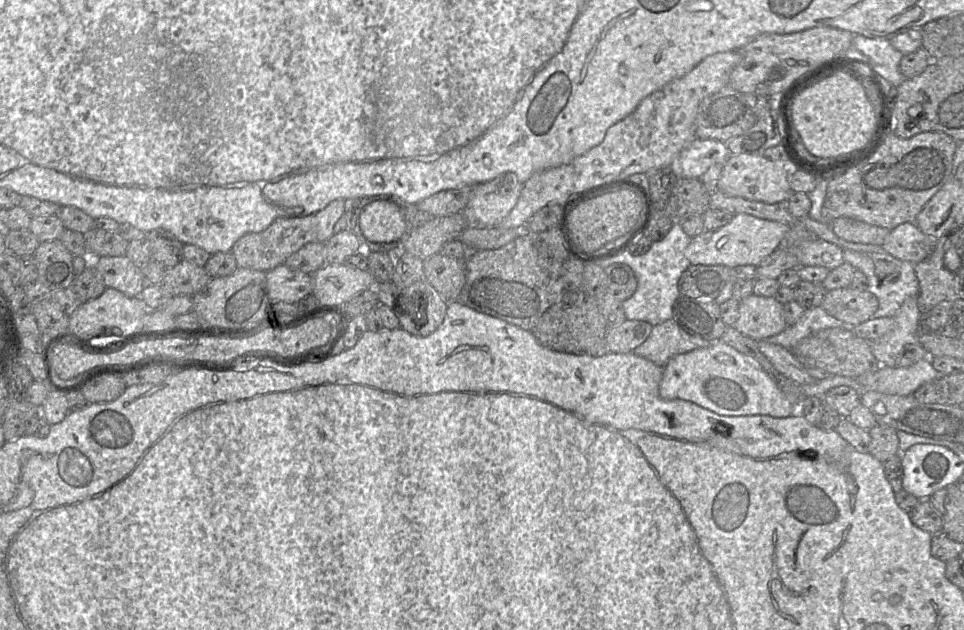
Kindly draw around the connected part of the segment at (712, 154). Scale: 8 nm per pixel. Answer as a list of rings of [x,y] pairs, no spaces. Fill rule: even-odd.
[[[692,141],[669,167],[677,179],[700,179],[713,164],[724,164],[730,154],[724,142]]]

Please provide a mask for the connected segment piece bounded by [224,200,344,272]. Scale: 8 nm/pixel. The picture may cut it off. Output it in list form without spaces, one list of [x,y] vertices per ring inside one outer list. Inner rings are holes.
[[[334,200],[325,208],[307,216],[277,218],[266,229],[260,232],[251,232],[243,235],[236,241],[229,252],[224,253],[231,253],[234,256],[238,268],[249,268],[268,272],[276,266],[283,264],[291,254],[298,251],[306,244],[311,242],[325,243],[332,235],[334,235],[333,227],[342,216],[343,208],[344,201]]]

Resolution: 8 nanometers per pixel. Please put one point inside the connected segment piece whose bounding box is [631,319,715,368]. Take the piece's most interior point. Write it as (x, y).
(666, 340)

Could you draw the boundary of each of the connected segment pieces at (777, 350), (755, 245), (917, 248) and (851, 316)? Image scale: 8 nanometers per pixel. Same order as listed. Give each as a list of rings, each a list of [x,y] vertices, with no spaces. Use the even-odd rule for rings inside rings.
[[[758,341],[759,351],[770,361],[774,368],[798,385],[811,384],[815,380],[794,356],[791,350],[767,341]]]
[[[748,214],[733,215],[732,220],[725,226],[713,231],[704,231],[692,238],[685,249],[685,257],[694,266],[721,265],[731,269],[744,265],[757,267],[781,245],[790,228],[790,225]]]
[[[903,223],[889,232],[881,247],[893,257],[915,265],[930,255],[934,245],[935,240],[925,235],[915,223]]]
[[[847,287],[827,291],[821,307],[846,326],[854,327],[870,320],[878,305],[872,293]]]

